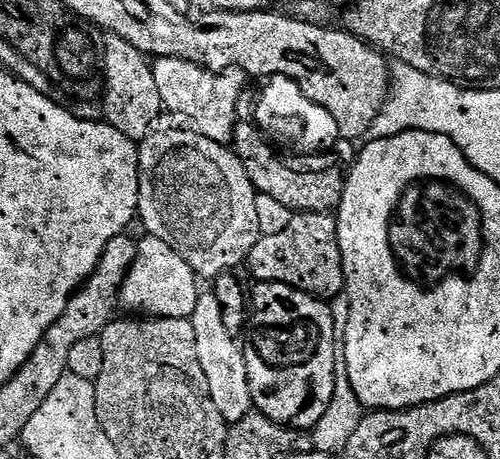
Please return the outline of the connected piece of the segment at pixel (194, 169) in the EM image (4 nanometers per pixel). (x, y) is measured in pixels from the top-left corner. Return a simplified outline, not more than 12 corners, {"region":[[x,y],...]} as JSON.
{"region":[[190,126],[139,144],[139,211],[214,278],[259,241],[257,193]]}

